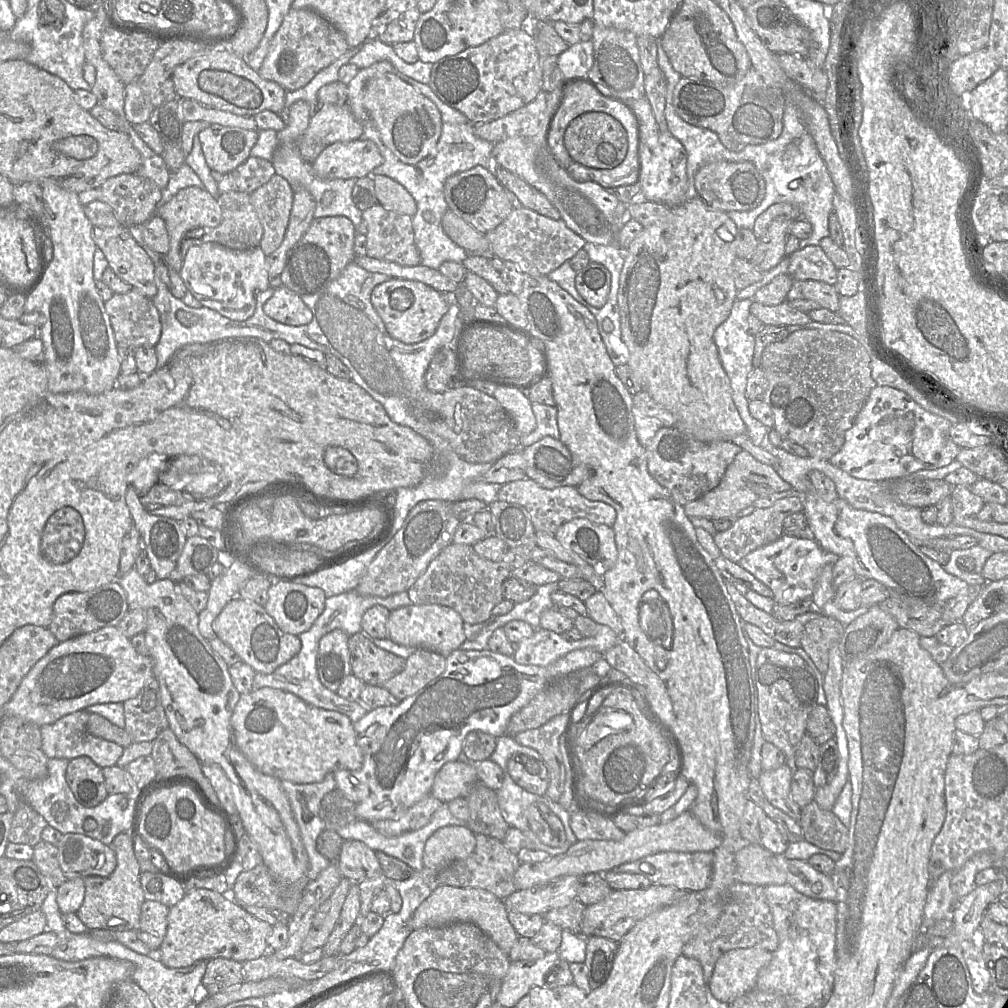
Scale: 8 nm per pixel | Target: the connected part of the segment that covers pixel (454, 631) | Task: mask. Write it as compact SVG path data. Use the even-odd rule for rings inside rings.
M411 604L390 611L387 632L388 638L396 644L433 650L447 657L465 641L463 624L459 613L450 607L439 604Z

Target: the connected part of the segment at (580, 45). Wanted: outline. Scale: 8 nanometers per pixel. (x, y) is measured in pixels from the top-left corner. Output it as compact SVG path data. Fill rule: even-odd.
M580 41L570 45L557 58L557 67L565 80L574 77L587 77L593 66L593 42Z

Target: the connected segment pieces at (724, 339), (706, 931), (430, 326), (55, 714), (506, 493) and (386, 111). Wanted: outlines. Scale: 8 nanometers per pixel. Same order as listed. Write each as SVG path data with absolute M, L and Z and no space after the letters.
M753 298L743 300L737 299L734 302L728 318L715 330L714 342L718 349L721 364L730 380L733 401L747 427L746 435L750 437L754 445L761 447L764 435L769 429L751 416L749 412L750 401L746 397L747 380L754 369L753 356L755 336L748 331L748 317L751 314L750 306L753 302Z
M736 881L723 893L722 912L711 927L699 929L696 935L683 947L682 954L697 959L702 968L706 984L710 981L718 959L727 951L739 948L761 947L770 952L779 946L779 938L774 929L772 911L765 896L765 887Z
M390 278L373 289L371 303L392 338L405 344L415 344L435 333L449 309L450 296L418 281Z
M117 626L103 627L99 630L58 642L40 659L23 678L18 689L4 705L4 716L19 717L39 727L52 724L70 713L85 710L94 704L125 702L134 698L155 678L153 663L149 655L139 654Z
M529 478L502 485L497 493L497 500L523 506L530 515L535 531L545 532L550 535L555 535L562 524L575 518L585 518L593 523L604 524L609 527L613 527L616 520L616 511L611 505L586 499L574 486L548 489Z
M383 73L369 79L363 103L383 144L404 164L417 164L436 148L443 125L437 106L398 76Z

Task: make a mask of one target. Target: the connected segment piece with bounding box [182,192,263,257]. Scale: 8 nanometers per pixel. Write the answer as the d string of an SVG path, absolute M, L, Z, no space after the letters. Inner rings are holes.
M226 192L217 198L222 212L222 221L214 229L195 228L191 230L182 243L182 256L194 244L217 243L233 250L248 250L260 245L263 227L258 215L251 204L250 194L245 192ZM190 238L195 238L191 240Z

